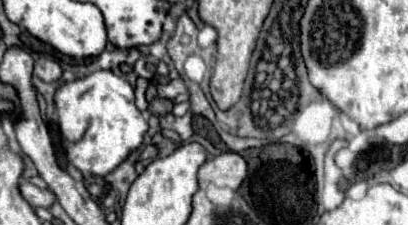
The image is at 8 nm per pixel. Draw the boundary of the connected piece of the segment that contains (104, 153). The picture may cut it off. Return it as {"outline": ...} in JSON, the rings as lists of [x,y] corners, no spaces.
{"outline":[[[95,71],[87,77],[63,83],[55,91],[55,107],[59,129],[65,139],[65,155],[69,163],[83,173],[83,179],[105,177],[107,173],[111,173],[129,157],[131,151],[135,151],[143,143],[143,135],[147,133],[147,119],[135,105],[135,89],[124,75],[113,71]]]}

